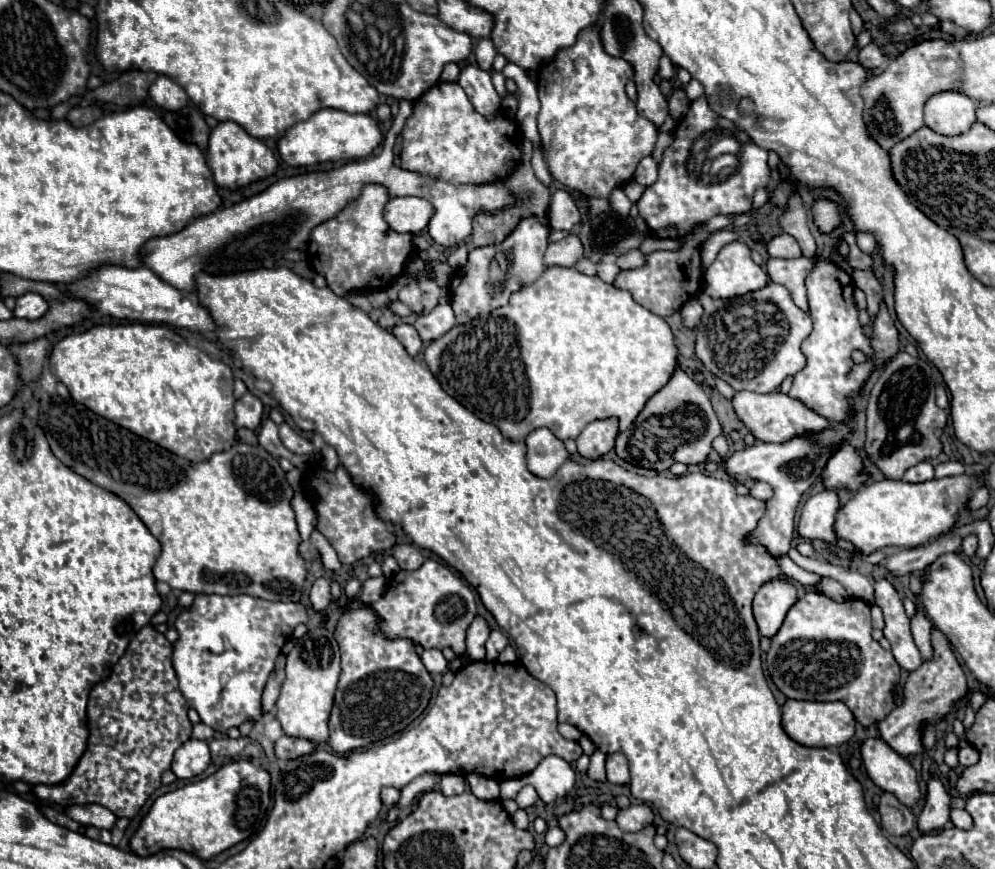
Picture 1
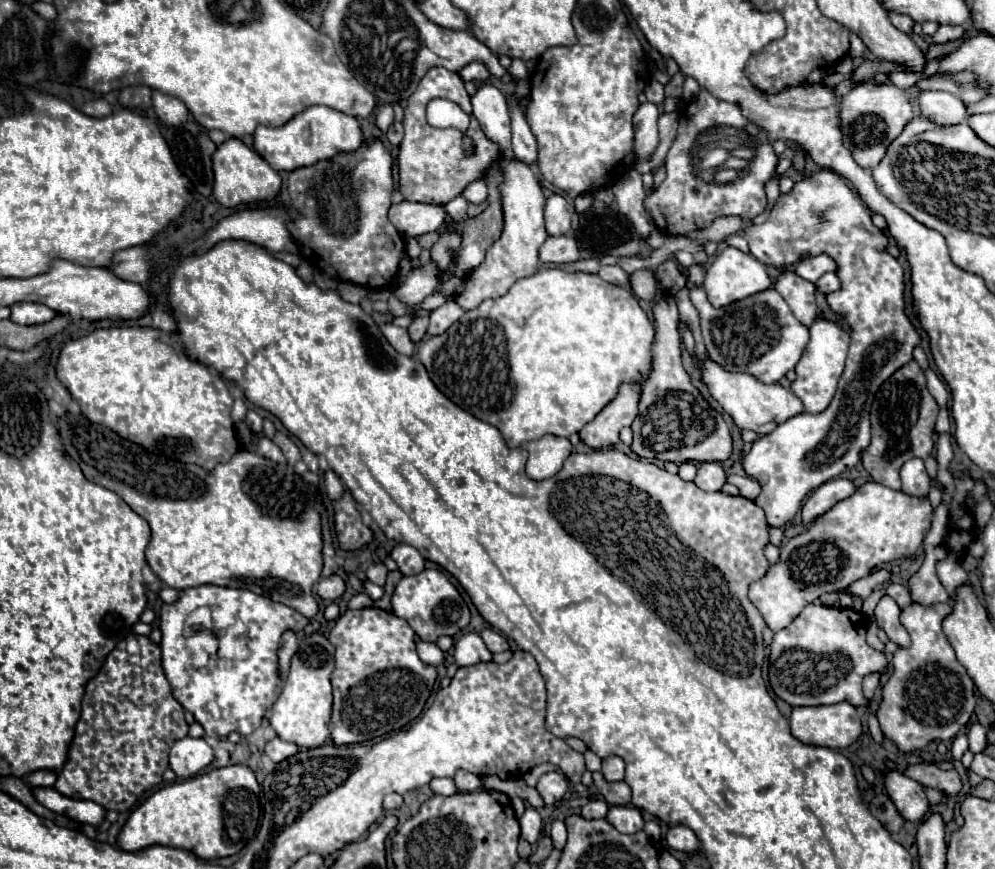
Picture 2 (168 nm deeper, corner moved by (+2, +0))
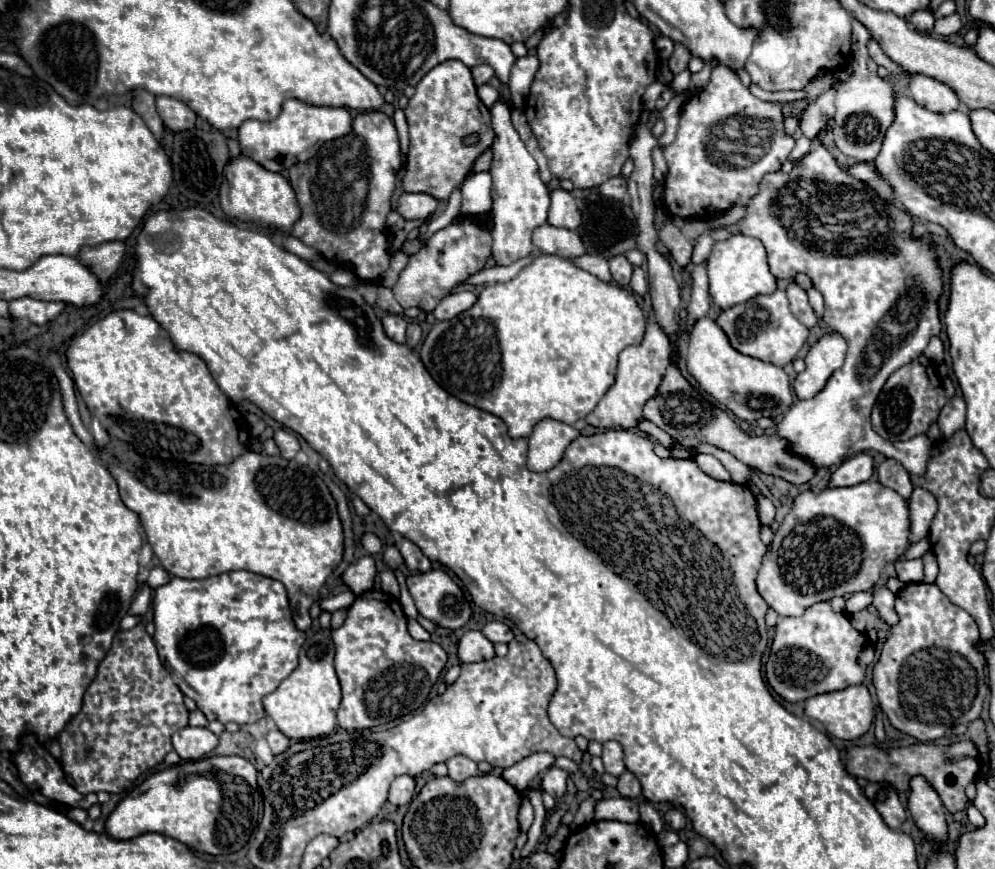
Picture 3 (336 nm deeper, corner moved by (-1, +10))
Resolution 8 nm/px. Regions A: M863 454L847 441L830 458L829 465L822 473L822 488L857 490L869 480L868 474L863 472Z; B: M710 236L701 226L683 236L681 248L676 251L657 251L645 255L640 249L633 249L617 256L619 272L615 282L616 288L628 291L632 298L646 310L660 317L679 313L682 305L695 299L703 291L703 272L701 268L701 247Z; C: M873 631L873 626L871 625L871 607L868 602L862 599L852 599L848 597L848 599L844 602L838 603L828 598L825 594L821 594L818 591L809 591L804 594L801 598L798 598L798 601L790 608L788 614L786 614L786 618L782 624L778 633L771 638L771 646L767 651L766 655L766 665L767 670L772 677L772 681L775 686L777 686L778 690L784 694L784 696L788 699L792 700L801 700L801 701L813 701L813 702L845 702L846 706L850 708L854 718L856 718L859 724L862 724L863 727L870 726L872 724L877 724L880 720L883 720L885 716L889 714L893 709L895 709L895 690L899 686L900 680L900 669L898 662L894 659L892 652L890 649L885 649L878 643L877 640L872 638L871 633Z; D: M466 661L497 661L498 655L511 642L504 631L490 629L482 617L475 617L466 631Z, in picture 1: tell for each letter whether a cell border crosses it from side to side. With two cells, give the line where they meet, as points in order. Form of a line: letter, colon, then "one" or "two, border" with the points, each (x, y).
A: one
B: two, border (646, 255), (643, 265), (637, 268), (621, 270)
C: one
D: two, border (491, 630), (484, 645), (485, 659)

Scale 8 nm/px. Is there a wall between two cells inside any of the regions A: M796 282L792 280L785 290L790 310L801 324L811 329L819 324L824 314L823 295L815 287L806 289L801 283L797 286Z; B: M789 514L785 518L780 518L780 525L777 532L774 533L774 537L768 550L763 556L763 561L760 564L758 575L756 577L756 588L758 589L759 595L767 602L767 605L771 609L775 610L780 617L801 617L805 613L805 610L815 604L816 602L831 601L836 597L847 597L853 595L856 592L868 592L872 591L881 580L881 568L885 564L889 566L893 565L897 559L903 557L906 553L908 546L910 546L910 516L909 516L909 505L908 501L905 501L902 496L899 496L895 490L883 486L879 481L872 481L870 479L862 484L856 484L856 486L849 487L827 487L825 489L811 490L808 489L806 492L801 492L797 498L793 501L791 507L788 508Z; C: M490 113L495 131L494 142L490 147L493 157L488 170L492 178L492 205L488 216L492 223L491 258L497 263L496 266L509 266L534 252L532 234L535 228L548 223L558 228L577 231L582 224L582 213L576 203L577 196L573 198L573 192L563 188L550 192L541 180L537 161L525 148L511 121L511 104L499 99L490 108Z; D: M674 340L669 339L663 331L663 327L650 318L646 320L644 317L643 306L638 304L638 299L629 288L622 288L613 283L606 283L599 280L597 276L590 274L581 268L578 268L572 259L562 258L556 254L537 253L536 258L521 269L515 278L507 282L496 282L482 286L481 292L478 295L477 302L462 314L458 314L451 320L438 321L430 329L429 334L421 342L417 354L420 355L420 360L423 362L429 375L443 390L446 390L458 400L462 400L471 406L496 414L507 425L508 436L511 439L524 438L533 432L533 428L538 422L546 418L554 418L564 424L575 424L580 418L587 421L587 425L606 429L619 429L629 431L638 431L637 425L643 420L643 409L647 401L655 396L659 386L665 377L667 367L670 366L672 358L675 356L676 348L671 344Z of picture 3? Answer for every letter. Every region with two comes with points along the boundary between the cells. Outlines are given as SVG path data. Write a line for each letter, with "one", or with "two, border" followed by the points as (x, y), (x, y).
A: two, border (806, 289), (808, 303), (818, 319)
B: one
C: two, border (550, 192), (547, 210), (548, 222)
D: two, border (647, 320), (640, 342), (627, 346), (617, 356), (614, 382), (594, 408), (583, 417)

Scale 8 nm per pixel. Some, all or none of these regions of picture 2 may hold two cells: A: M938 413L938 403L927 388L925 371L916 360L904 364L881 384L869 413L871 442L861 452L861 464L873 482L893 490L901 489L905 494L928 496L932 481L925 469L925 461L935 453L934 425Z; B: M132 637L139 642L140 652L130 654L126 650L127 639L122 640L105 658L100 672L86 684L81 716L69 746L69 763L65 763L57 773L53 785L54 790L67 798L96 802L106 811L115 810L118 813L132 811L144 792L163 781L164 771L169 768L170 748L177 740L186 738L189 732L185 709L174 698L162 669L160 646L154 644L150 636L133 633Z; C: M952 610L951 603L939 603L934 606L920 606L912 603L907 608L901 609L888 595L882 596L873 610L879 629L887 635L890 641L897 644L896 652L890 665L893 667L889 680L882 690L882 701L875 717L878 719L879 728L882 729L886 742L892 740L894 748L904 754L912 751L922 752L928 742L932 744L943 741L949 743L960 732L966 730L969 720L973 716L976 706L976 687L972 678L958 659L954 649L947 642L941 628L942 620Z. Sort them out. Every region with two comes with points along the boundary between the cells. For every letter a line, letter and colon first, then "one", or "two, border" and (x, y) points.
A: two, border (924, 461), (920, 457), (912, 457), (899, 469), (901, 488)
B: one
C: two, border (901, 609), (899, 622), (909, 635), (910, 644), (907, 647), (899, 648)

